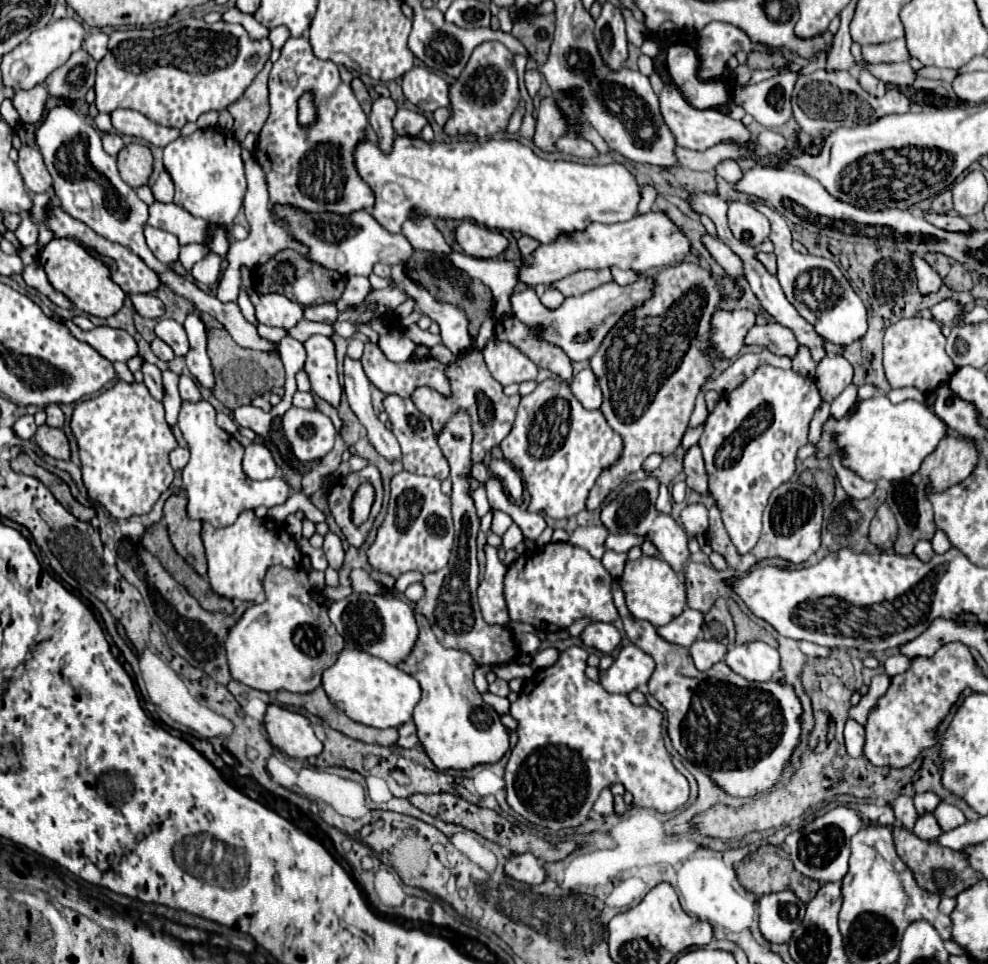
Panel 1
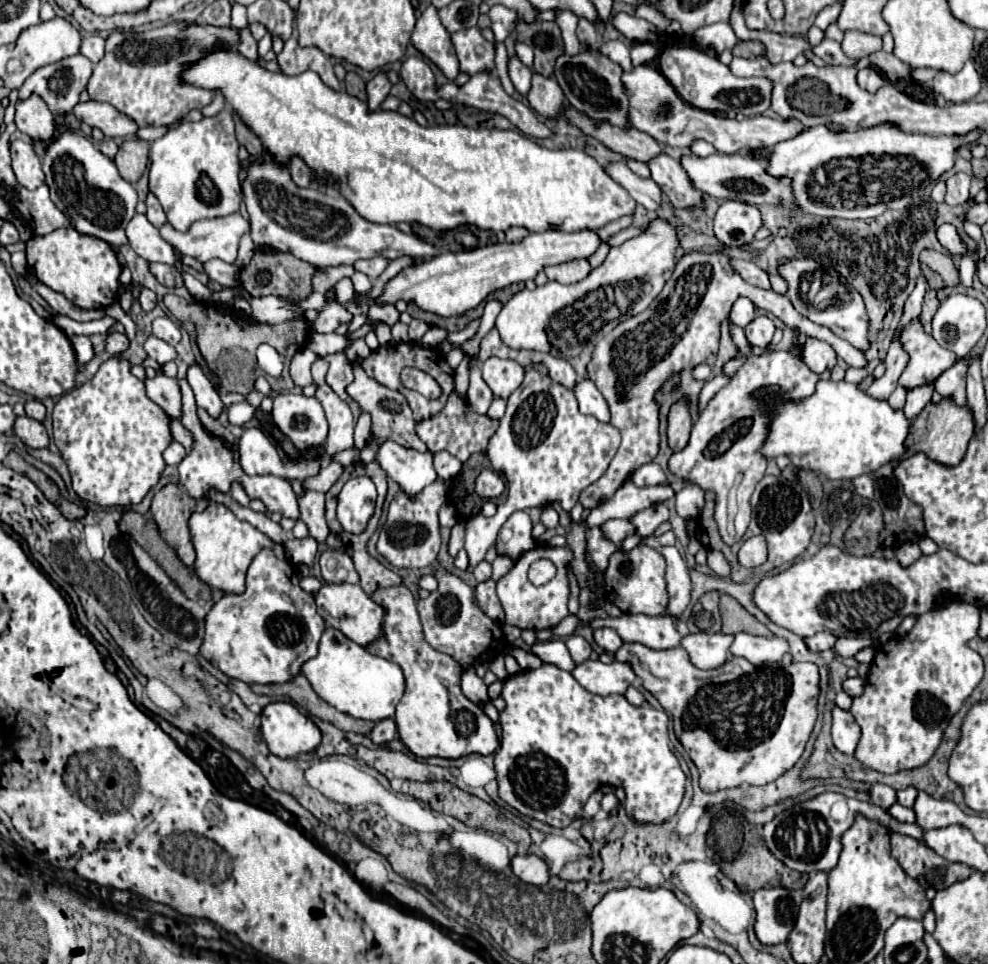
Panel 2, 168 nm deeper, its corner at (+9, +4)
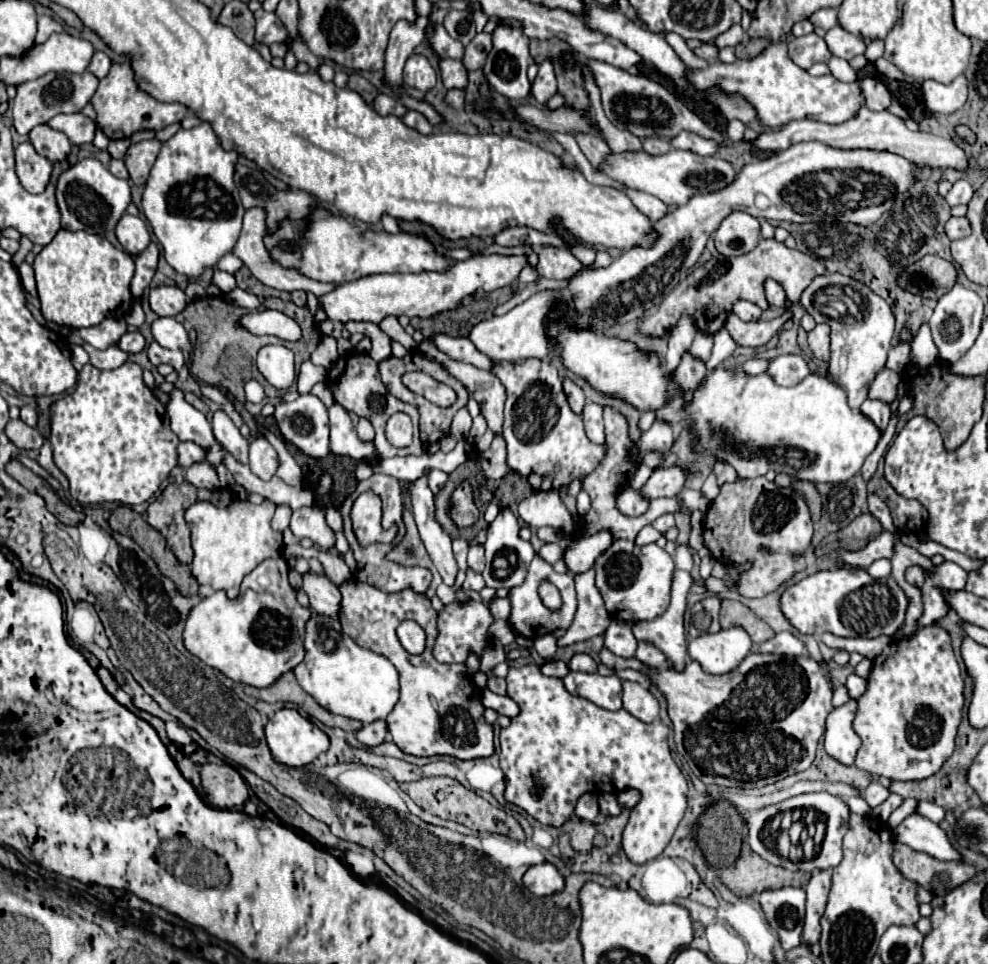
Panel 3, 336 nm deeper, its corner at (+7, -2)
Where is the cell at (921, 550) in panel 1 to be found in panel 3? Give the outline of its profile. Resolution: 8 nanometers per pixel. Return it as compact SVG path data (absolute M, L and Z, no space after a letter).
M915 565L915 567L909 567L909 569L905 571L905 579L907 579L907 583L911 583L911 585L923 587L923 583L925 583L925 571L923 571L923 569L917 569L917 565Z

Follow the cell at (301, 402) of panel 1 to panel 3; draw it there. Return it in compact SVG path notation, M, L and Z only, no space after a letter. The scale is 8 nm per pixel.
M251 379L251 381L245 383L245 399L247 399L247 401L251 401L251 403L261 403L263 397L265 397L265 393L263 393L263 387L261 387L259 381Z

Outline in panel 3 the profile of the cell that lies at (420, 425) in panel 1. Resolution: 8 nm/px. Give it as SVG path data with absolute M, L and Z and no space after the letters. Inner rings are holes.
M351 351L347 357L339 359L339 363L343 363L343 365L339 365L339 367L343 367L341 373L339 373L335 379L329 379L327 385L329 385L333 397L335 397L335 401L337 401L339 405L343 405L347 411L353 411L353 413L357 413L359 417L365 417L365 419L371 421L371 425L375 427L375 439L373 439L373 443L375 443L375 447L377 447L379 457L385 459L385 457L397 457L397 455L421 455L421 453L423 453L423 443L421 443L419 433L417 433L419 413L417 413L417 409L415 409L413 405L407 405L407 403L403 403L403 401L397 401L397 399L385 389L385 385L383 385L383 381L381 381L381 375L379 375L379 363L373 361L373 359L369 357L369 353L359 353L359 351ZM397 411L403 411L403 413L411 415L413 425L415 425L415 439L413 439L413 443L411 443L409 447L405 447L405 449L395 449L395 447L391 447L391 443L385 439L385 423L387 423L387 419L389 419L393 413L397 413Z

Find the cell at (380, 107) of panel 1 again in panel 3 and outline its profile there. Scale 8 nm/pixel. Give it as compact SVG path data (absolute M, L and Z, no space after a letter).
M417 17L415 23L409 21L397 21L391 35L389 45L385 53L385 81L387 85L401 85L401 73L403 65L409 59L409 55L415 51L417 45L425 41L425 27L429 25L427 17Z

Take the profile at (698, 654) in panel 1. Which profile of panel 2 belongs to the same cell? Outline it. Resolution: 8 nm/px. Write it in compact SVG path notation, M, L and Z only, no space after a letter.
M693 633L687 635L681 643L681 647L689 653L689 659L699 669L715 669L721 667L729 657L729 645L733 635L723 633Z

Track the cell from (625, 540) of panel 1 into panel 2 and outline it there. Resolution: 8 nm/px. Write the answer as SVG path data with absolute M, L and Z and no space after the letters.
M657 503L655 507L637 511L635 515L631 515L631 525L635 527L635 533L639 537L649 537L653 535L653 531L663 523L669 521L669 509L663 503Z

